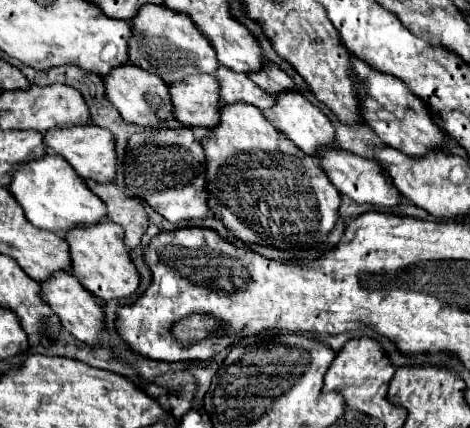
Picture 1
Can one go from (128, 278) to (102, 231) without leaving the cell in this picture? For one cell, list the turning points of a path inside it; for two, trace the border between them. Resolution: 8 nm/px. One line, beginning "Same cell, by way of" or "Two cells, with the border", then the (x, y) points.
Same cell, by way of (103, 250)

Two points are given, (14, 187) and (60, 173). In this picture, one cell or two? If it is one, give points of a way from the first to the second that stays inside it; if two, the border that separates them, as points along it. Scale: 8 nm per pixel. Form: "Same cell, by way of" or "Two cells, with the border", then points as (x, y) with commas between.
Same cell, by way of (43, 186), (49, 173)

